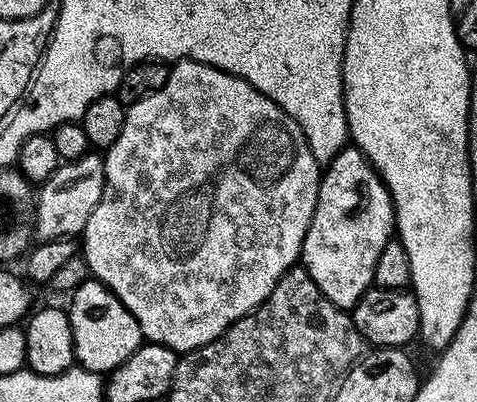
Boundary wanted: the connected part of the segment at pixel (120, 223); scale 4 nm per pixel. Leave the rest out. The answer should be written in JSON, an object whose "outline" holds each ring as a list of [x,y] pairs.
{"outline":[[[180,60],[169,69],[166,84],[162,84],[162,88],[158,88],[158,92],[154,92],[150,96],[146,96],[146,100],[138,100],[134,105],[127,107],[128,115],[126,116],[126,124],[122,124],[122,136],[118,136],[118,140],[114,140],[114,144],[106,151],[104,158],[104,191],[102,192],[102,200],[98,200],[98,208],[94,208],[94,212],[90,212],[90,220],[86,220],[86,228],[82,235],[82,256],[88,265],[89,275],[95,281],[111,290],[113,296],[120,301],[124,307],[136,317],[140,324],[141,335],[149,342],[157,342],[163,346],[168,346],[177,352],[187,352],[197,350],[199,346],[204,346],[208,342],[213,342],[215,338],[219,338],[222,332],[226,332],[226,328],[230,328],[242,316],[246,316],[251,310],[257,310],[268,297],[270,292],[276,286],[276,282],[293,266],[297,265],[300,249],[304,243],[306,232],[310,228],[310,220],[314,216],[314,208],[318,200],[318,188],[320,187],[320,179],[322,177],[321,163],[310,152],[306,136],[302,132],[302,128],[298,128],[298,124],[286,112],[282,112],[282,108],[278,108],[278,104],[274,104],[274,100],[270,100],[262,92],[258,92],[246,80],[242,80],[233,74],[222,72],[213,66],[207,66],[201,62],[189,62]]]}

